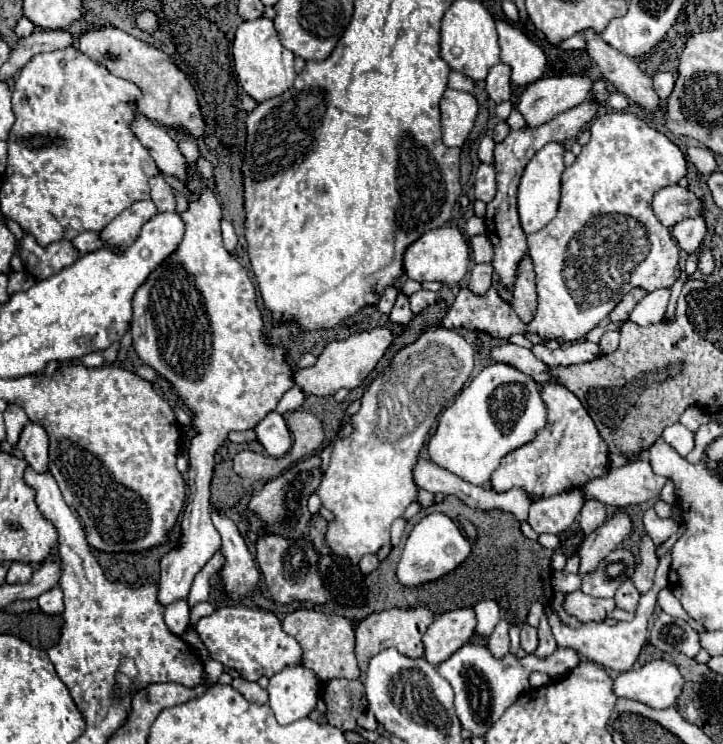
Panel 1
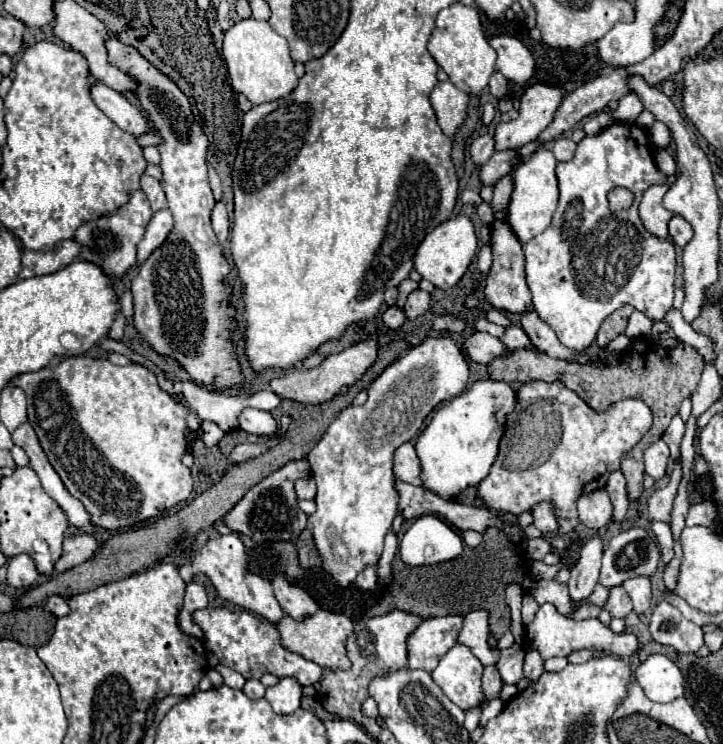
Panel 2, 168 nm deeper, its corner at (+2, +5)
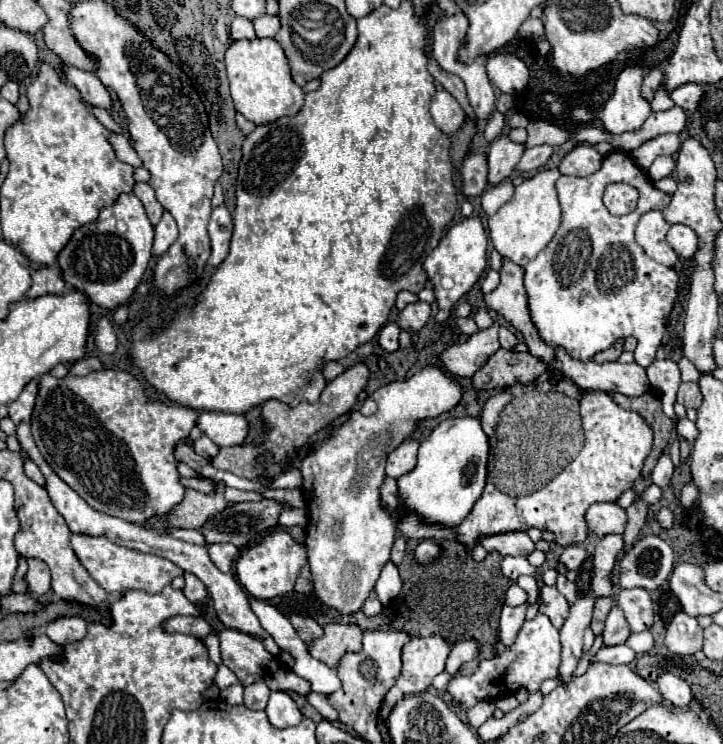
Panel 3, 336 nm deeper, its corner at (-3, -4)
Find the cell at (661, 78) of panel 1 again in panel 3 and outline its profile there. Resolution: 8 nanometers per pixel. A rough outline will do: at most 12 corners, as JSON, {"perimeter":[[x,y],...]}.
{"perimeter":[[682,84],[670,98],[686,112],[694,112],[704,98],[700,84]]}

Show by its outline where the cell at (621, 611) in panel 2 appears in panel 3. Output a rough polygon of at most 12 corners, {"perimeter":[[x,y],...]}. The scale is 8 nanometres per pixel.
{"perimeter":[[614,606],[606,618],[604,646],[624,644],[630,628]]}

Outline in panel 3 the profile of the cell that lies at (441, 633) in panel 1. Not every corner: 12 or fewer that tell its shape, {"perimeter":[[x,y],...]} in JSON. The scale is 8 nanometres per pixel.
{"perimeter":[[412,638],[402,674],[384,698],[380,718],[406,694],[424,692],[444,670],[450,644]]}

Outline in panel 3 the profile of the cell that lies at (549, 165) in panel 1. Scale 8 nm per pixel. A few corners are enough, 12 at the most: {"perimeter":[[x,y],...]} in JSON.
{"perimeter":[[558,170],[516,186],[488,220],[502,258],[526,266],[560,226]]}

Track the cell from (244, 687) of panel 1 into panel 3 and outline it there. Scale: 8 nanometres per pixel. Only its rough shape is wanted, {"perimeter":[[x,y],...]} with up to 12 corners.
{"perimeter":[[262,680],[244,688],[244,706],[264,710],[270,688]]}

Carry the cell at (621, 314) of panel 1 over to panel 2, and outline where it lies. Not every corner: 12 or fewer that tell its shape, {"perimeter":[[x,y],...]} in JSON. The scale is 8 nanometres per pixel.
{"perimeter":[[621,307],[603,321],[597,333],[599,347],[625,331],[633,307]]}

